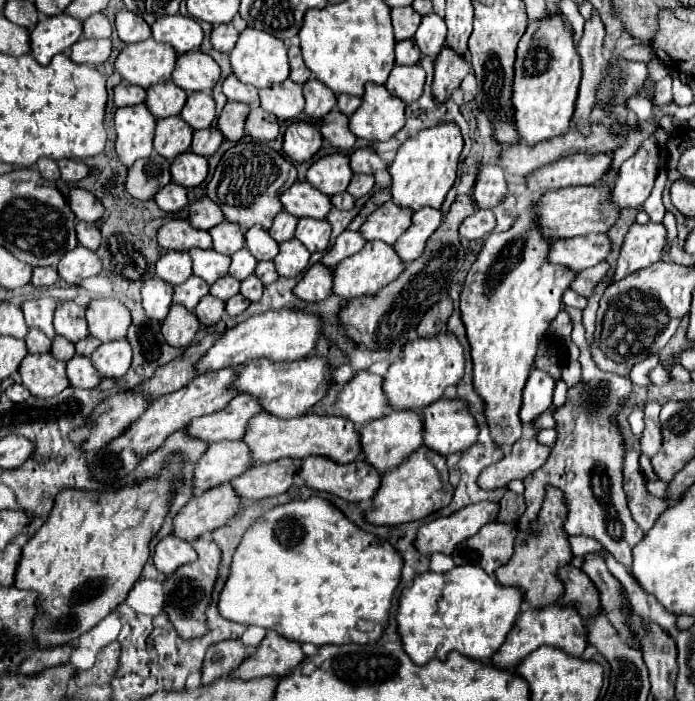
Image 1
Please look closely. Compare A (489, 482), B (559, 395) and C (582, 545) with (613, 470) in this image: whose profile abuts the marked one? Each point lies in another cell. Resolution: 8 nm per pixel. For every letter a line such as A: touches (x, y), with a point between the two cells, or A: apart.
A: touches (540, 465)
B: touches (565, 403)
C: touches (589, 537)

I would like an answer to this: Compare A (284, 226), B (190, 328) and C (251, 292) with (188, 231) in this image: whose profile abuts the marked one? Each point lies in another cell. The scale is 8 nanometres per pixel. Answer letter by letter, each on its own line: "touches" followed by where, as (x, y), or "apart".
A: apart
B: apart
C: apart

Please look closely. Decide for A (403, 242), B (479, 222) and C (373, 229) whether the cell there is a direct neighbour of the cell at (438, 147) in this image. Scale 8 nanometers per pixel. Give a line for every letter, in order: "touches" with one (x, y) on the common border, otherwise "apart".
A: touches (426, 206)
B: apart
C: touches (400, 207)

